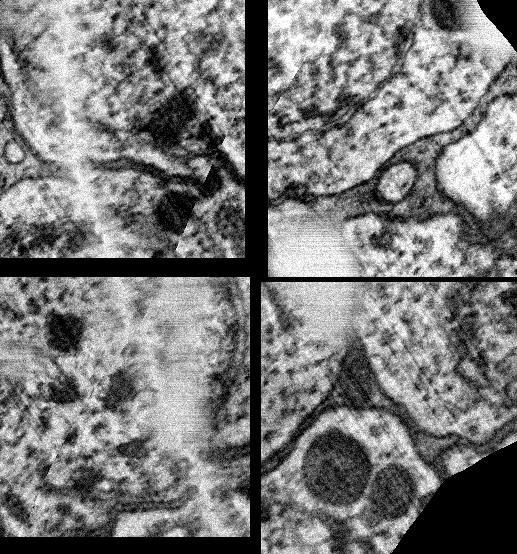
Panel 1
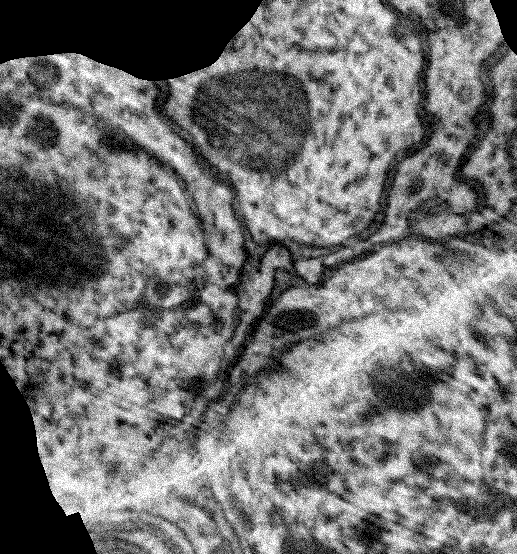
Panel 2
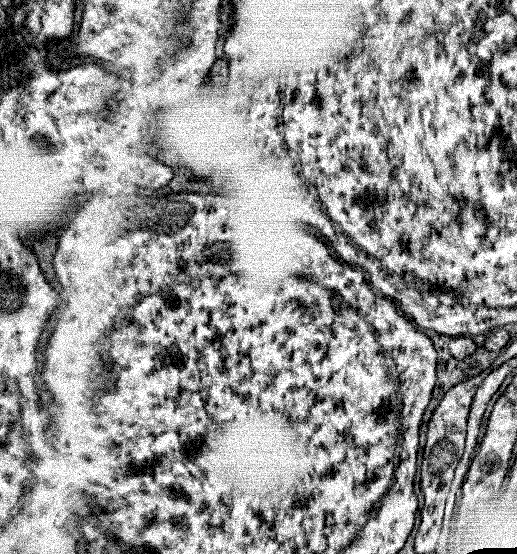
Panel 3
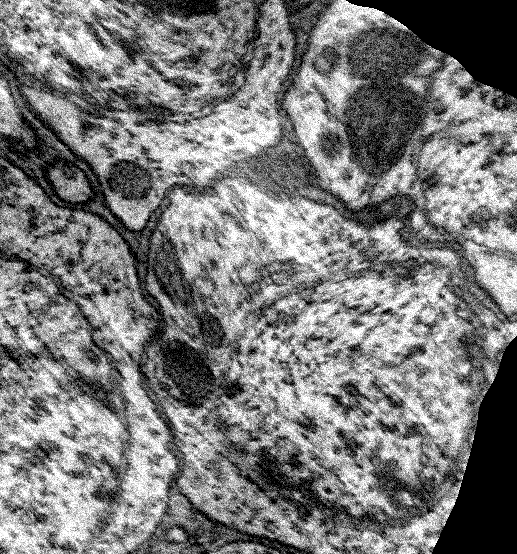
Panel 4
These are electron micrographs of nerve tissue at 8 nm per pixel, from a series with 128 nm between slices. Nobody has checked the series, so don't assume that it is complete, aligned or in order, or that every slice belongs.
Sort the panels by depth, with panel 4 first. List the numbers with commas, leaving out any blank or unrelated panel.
4, 1, 3, 2

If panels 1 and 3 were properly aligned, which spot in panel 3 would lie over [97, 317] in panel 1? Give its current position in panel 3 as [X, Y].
[280, 375]

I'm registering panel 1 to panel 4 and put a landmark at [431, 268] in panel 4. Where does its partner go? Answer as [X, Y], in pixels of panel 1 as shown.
[169, 462]

